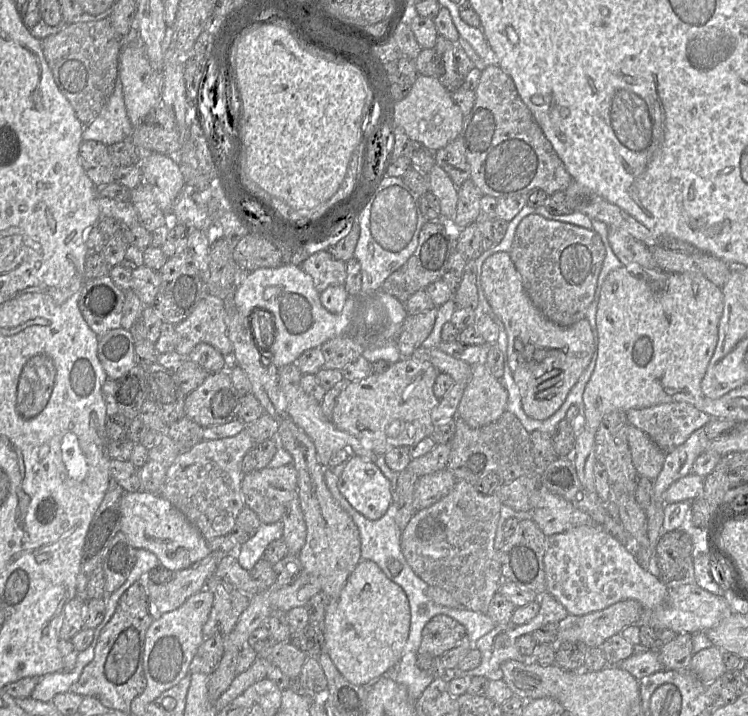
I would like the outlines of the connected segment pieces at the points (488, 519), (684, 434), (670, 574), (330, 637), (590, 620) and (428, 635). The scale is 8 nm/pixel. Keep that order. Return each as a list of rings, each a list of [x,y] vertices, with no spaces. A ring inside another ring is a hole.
[[[458,480],[445,497],[417,511],[402,530],[400,547],[407,563],[429,586],[448,591],[463,608],[486,614],[504,580],[494,548],[501,507],[495,495],[481,494],[473,484]]]
[[[685,402],[664,403],[626,412],[629,424],[645,432],[664,452],[683,444],[712,417]]]
[[[684,530],[663,532],[656,547],[657,576],[667,585],[693,582],[693,559],[696,553],[692,538]]]
[[[361,560],[347,579],[339,598],[328,600],[322,623],[325,650],[346,680],[354,685],[368,686],[401,659],[410,632],[410,619],[410,605],[404,590],[391,581],[376,563]]]
[[[625,600],[583,616],[568,614],[558,623],[556,646],[564,643],[582,643],[588,648],[600,648],[607,639],[621,633],[624,628],[639,623],[643,611],[644,608],[638,601]]]
[[[444,614],[434,616],[422,630],[418,653],[440,656],[455,648],[465,637],[466,629],[462,624]]]

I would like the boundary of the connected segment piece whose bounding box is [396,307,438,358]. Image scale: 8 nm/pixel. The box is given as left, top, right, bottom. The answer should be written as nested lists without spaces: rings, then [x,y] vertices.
[[[437,308],[407,315],[400,332],[397,335],[396,346],[402,358],[412,357],[414,352],[422,347],[430,335],[437,317]]]

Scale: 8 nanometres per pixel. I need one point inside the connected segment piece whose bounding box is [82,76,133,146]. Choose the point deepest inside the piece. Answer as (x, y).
(112, 125)

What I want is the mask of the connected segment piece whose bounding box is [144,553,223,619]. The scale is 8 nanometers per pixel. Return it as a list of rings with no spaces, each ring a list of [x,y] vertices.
[[[211,553],[190,567],[174,572],[171,581],[164,584],[155,584],[144,579],[148,597],[150,597],[150,610],[153,619],[179,608],[189,597],[200,592],[206,586],[208,579],[214,575],[220,557],[223,555]]]

